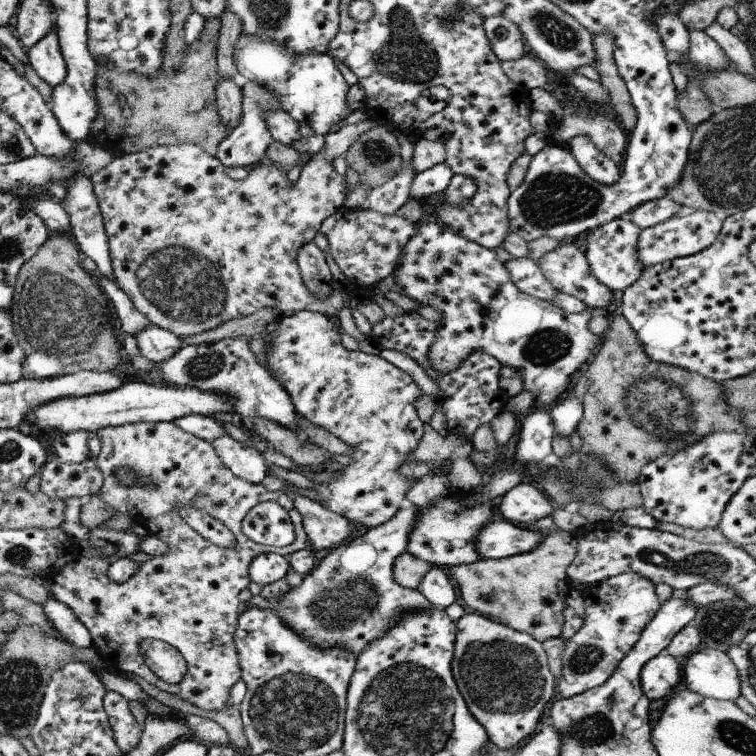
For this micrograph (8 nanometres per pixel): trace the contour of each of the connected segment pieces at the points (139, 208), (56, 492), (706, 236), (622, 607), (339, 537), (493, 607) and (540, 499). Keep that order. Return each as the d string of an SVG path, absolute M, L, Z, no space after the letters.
M370 118L359 120L358 123L347 124L338 132L328 134L325 140L325 146L321 149L320 154L314 155L302 166L301 175L298 182L292 185L288 181L285 170L278 165L272 165L264 161L254 168L248 169L249 175L245 180L232 179L224 165L218 160L218 157L210 156L204 149L192 143L182 145L158 145L155 147L141 150L139 153L128 153L125 155L116 155L102 170L95 172L90 176L90 180L95 190L95 195L99 200L99 207L103 214L103 222L109 242L109 253L114 269L114 276L118 286L128 295L128 298L137 306L137 309L148 317L152 325L159 326L161 329L169 330L178 338L189 339L195 334L202 334L202 331L209 331L218 325L224 324L232 319L245 317L261 308L273 308L278 316L296 314L297 312L307 310L316 311L330 316L338 316L339 310L346 306L349 308L350 295L341 295L338 291L333 290L333 294L326 299L316 298L304 284L301 272L297 263L297 256L301 248L314 240L320 230L322 222L329 216L332 216L338 209L342 208L346 196L348 196L348 182L346 177L342 176L332 166L332 160L340 154L346 154L347 150L356 142L356 139L363 133L380 126L376 121Z
M94 457L81 463L50 460L43 466L40 484L41 492L51 499L87 499L102 488L103 474Z
M695 210L684 217L669 218L667 221L642 229L637 244L637 259L643 264L643 268L646 268L670 259L692 256L714 244L721 225L721 219L705 210Z
M632 571L584 588L581 595L585 621L581 629L565 643L562 672L556 682L562 698L582 694L604 684L611 677L618 663L640 640L642 631L661 607L654 588L651 580Z
M302 495L292 498L295 509L302 515L309 547L317 550L338 548L350 536L352 523L322 503Z
M554 531L548 533L543 543L529 553L503 559L480 559L470 565L454 565L447 568L448 573L459 584L464 604L474 612L528 633L543 643L549 638L561 636L565 597L572 590L567 568L576 558L576 535Z
M534 481L528 484L521 482L503 497L497 507L498 517L515 525L530 527L554 511L551 500Z

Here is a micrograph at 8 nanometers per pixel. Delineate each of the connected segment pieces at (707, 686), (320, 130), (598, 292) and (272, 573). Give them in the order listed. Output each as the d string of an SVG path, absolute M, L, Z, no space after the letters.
M708 648L682 660L686 686L693 693L711 699L734 701L741 695L738 669L732 659L720 650Z
M242 33L237 40L235 61L244 78L270 89L281 100L282 110L300 124L309 124L315 135L328 133L336 122L358 112L349 109L347 94L351 86L330 54L298 56L279 42Z
M575 242L559 244L555 249L547 252L537 261L542 274L557 291L576 297L590 309L613 308L613 292L604 286L591 272L589 260Z
M264 553L251 562L249 573L251 582L261 587L284 579L291 566L288 559L280 553Z

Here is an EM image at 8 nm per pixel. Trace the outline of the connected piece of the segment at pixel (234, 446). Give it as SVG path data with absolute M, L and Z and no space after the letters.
M226 434L211 442L222 462L236 475L251 483L261 483L268 466L261 452Z

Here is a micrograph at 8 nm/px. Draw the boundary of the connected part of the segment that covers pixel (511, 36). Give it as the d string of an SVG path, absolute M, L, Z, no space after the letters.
M502 14L483 21L492 50L502 62L517 61L526 54L522 43L523 34L514 22Z

